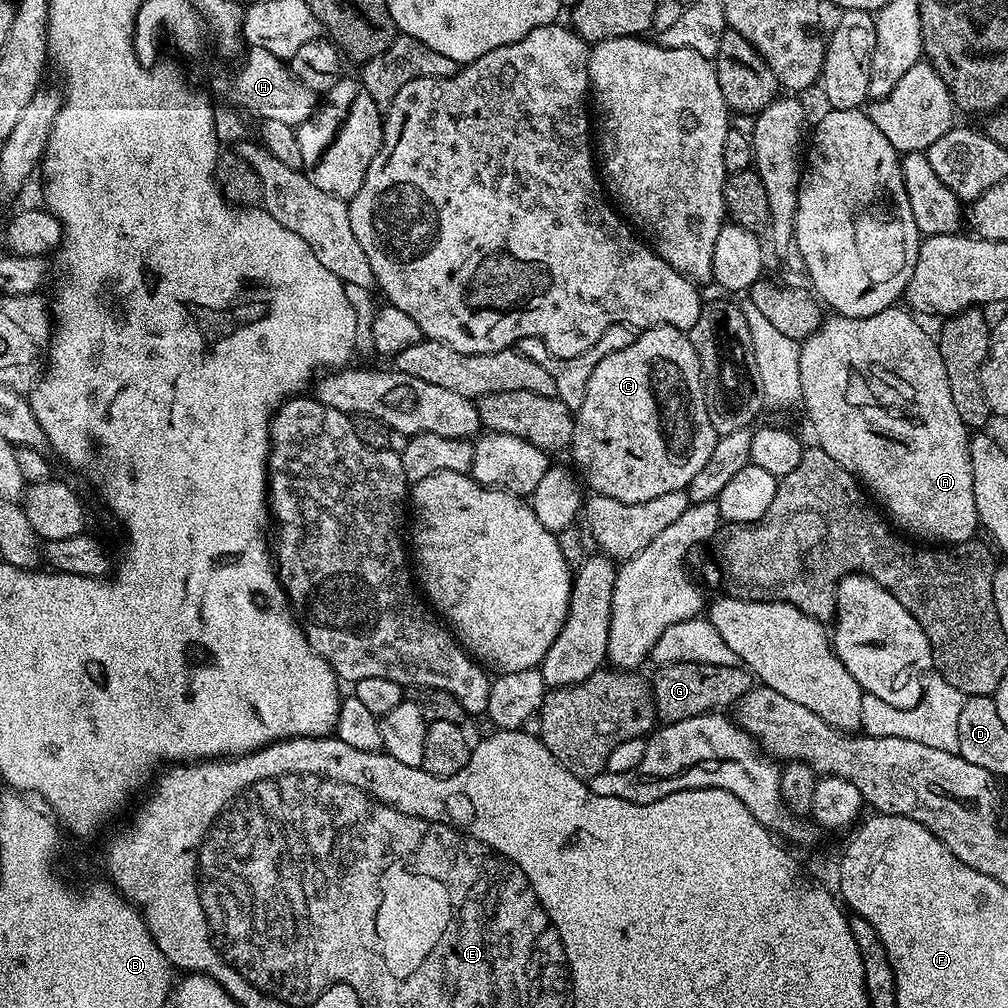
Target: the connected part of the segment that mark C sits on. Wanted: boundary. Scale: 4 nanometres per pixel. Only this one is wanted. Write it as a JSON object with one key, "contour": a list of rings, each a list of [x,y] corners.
{"contour":[[[670,326],[643,329],[630,346],[606,354],[594,366],[586,402],[575,409],[574,415],[576,425],[570,453],[577,465],[572,464],[593,493],[618,498],[618,502],[650,502],[658,494],[687,489],[694,474],[706,466],[706,458],[710,458],[710,450],[716,445],[716,431],[710,426],[710,414],[706,414],[704,377],[700,374],[698,354],[687,335]]]}

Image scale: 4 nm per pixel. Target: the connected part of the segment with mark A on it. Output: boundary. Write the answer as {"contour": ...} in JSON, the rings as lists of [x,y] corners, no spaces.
{"contour":[[[904,306],[887,308],[878,314],[870,314],[870,318],[850,318],[839,314],[832,314],[829,317],[829,320],[827,317],[818,326],[818,330],[814,330],[814,334],[810,334],[810,338],[803,340],[800,345],[801,401],[804,412],[808,415],[809,422],[812,423],[812,432],[816,435],[815,443],[822,450],[826,450],[826,454],[830,454],[830,458],[834,458],[838,466],[842,466],[849,474],[861,481],[863,487],[882,505],[883,511],[897,525],[901,524],[899,527],[905,533],[913,532],[916,536],[925,536],[928,539],[925,541],[939,542],[944,546],[969,543],[975,537],[972,535],[978,532],[976,507],[974,506],[974,470],[968,449],[970,429],[962,422],[962,418],[958,418],[954,397],[950,395],[950,378],[946,378],[946,366],[942,366],[940,345],[934,339],[933,333],[931,336],[919,324],[921,321]]]}

